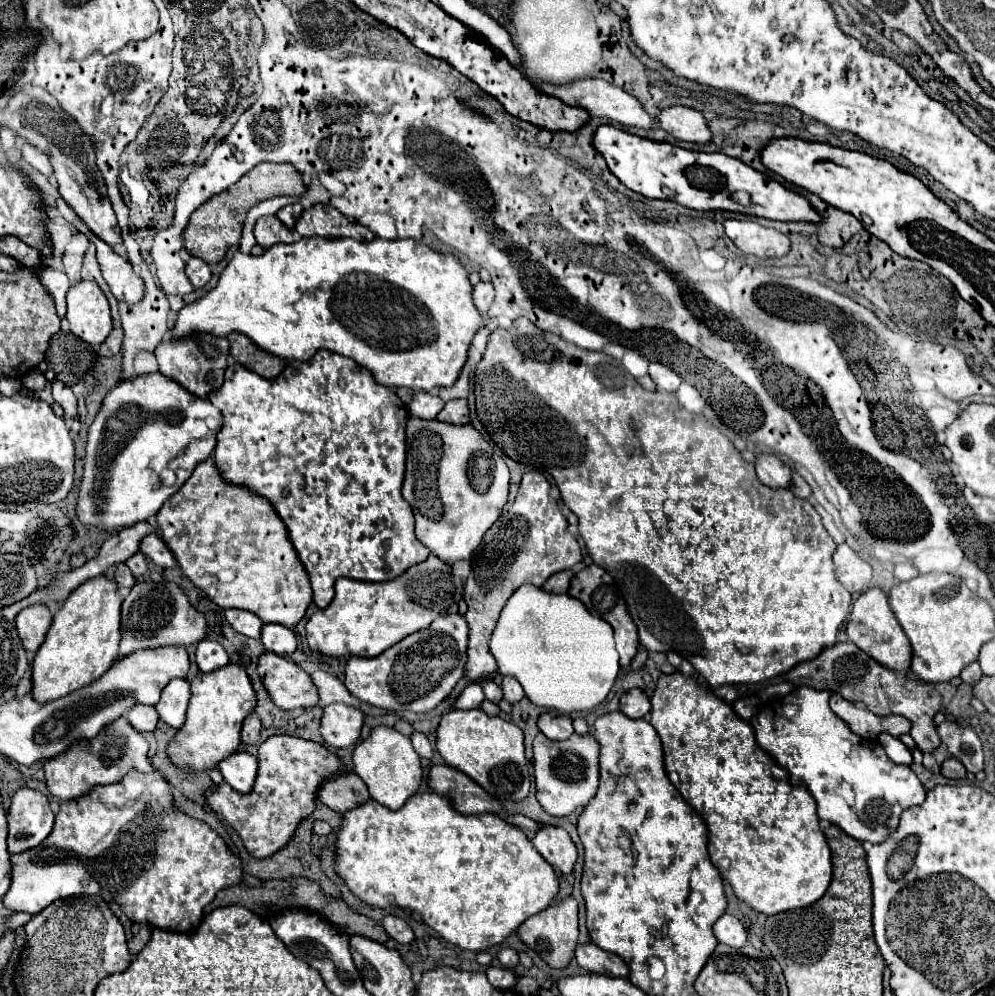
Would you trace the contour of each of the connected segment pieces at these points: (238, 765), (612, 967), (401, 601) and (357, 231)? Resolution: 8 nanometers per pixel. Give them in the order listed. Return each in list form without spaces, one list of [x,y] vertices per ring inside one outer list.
[[[235,752],[217,764],[225,782],[237,792],[251,792],[257,778],[257,758],[247,752]]]
[[[593,942],[577,944],[575,960],[587,972],[597,972],[597,974],[605,974],[605,976],[619,976],[619,978],[621,976],[627,978],[627,974],[629,974],[629,968],[625,966],[625,962],[621,962],[621,958],[617,958],[617,954],[605,952],[599,946],[595,946]]]
[[[435,554],[389,582],[373,584],[339,578],[335,582],[333,602],[327,608],[317,610],[305,626],[307,644],[313,652],[329,658],[341,658],[349,654],[373,658],[403,640],[407,634],[427,628],[437,616],[457,612],[459,598],[461,578],[455,578],[451,574],[451,566],[441,562]]]
[[[315,204],[313,208],[305,210],[303,216],[297,220],[295,230],[305,238],[355,238],[359,242],[371,242],[375,238],[369,228],[357,222],[347,222],[347,218],[339,210],[325,204]]]

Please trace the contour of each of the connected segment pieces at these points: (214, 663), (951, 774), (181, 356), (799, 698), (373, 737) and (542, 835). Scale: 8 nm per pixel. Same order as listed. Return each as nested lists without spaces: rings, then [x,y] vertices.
[[[201,640],[197,644],[195,660],[197,660],[201,672],[213,672],[213,670],[219,670],[229,664],[229,656],[227,656],[225,648],[219,642],[209,642],[209,640]]]
[[[947,758],[941,764],[941,774],[945,778],[951,778],[951,780],[963,780],[967,776],[967,770],[965,770],[965,766],[957,758]]]
[[[193,334],[185,340],[169,340],[161,342],[155,348],[155,356],[159,362],[159,372],[177,384],[181,384],[185,390],[199,398],[207,398],[209,392],[217,390],[223,382],[223,374],[227,368],[227,338],[215,338],[205,334]]]
[[[795,688],[781,702],[775,702],[751,718],[751,726],[755,730],[757,744],[765,750],[773,762],[789,772],[791,786],[805,786],[817,802],[817,814],[823,820],[839,826],[849,836],[865,842],[883,842],[899,824],[899,816],[903,810],[921,804],[925,800],[925,788],[919,778],[913,774],[909,766],[901,766],[889,760],[879,742],[871,742],[855,734],[849,724],[829,708],[831,690],[815,690],[815,688]]]
[[[375,726],[367,740],[359,742],[353,752],[355,772],[363,778],[369,788],[369,794],[383,806],[397,810],[409,796],[417,792],[423,780],[423,768],[419,762],[419,754],[413,750],[411,740],[399,734],[391,726]]]
[[[557,826],[541,828],[533,838],[533,846],[553,868],[561,870],[563,874],[573,872],[573,866],[577,862],[577,848],[563,828]]]

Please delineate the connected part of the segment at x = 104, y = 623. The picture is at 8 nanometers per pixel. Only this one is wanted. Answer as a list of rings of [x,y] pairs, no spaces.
[[[105,576],[93,578],[85,584],[81,584],[73,594],[63,602],[63,606],[55,612],[53,624],[45,636],[45,642],[41,644],[39,652],[35,654],[35,660],[31,664],[31,696],[39,704],[49,704],[53,700],[59,700],[79,688],[85,688],[99,680],[115,662],[117,650],[119,650],[119,610],[121,610],[121,598],[117,596],[117,584],[113,580],[107,580]]]

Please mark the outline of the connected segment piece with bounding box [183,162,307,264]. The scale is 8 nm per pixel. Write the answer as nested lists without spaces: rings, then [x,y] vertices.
[[[289,162],[257,164],[257,168],[249,170],[237,184],[233,184],[231,188],[223,190],[221,194],[209,198],[205,204],[201,204],[191,214],[191,220],[183,232],[185,250],[191,256],[197,256],[207,264],[221,262],[225,252],[229,250],[229,246],[235,246],[241,240],[243,220],[255,204],[259,204],[267,198],[273,198],[273,196],[297,196],[297,198],[301,198],[305,192],[307,192],[307,186],[303,182],[303,176],[293,164],[289,164]]]

